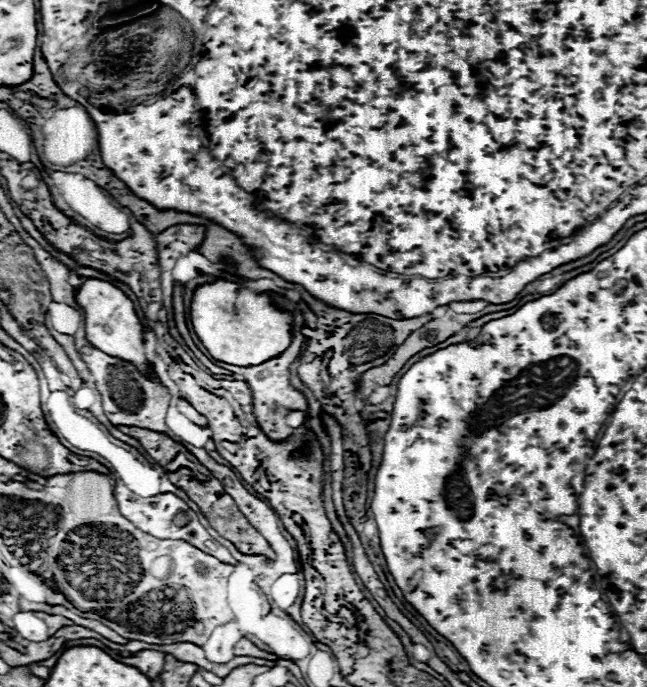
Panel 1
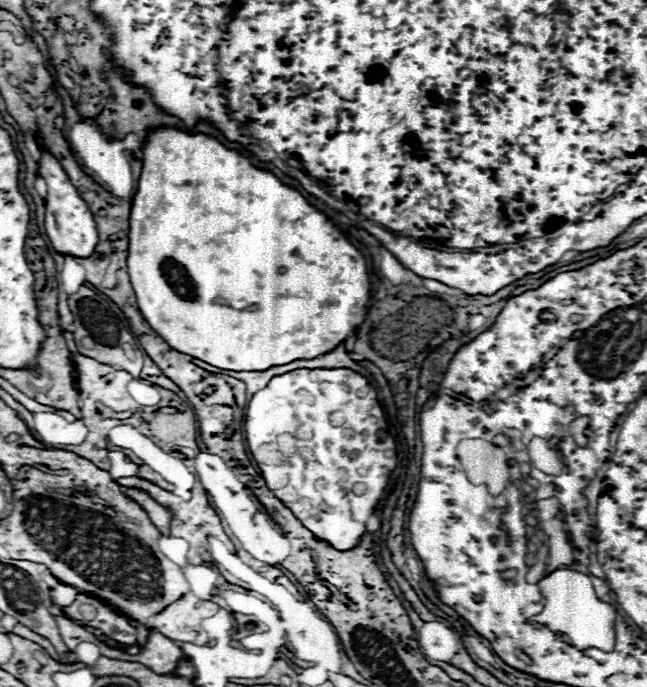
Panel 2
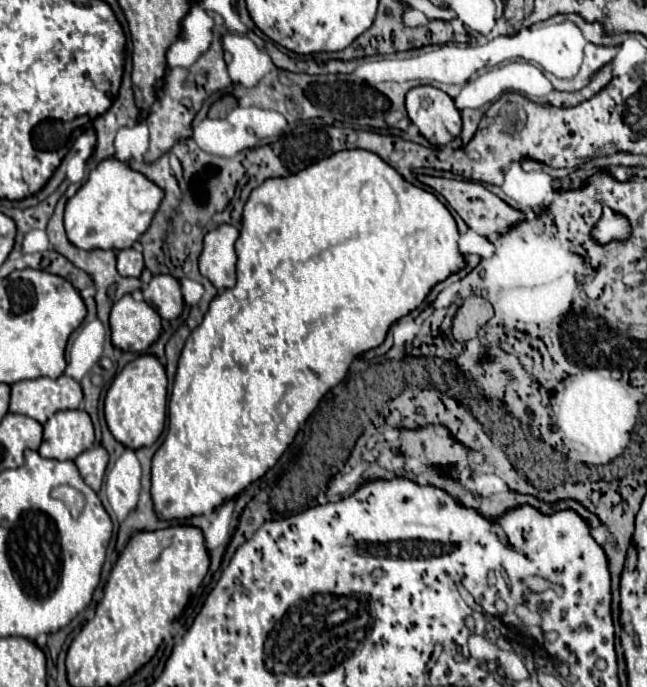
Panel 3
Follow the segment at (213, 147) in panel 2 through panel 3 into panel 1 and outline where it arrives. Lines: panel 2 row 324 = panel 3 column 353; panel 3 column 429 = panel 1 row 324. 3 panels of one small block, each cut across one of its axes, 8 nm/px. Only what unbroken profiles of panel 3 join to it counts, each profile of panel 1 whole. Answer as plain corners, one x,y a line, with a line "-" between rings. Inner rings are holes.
218,278
214,282
204,282
196,286
190,302
190,322
200,338
200,342
206,346
212,358
222,360
232,366
256,366
266,360
272,360
280,356
290,344
292,344
292,324
294,324
294,314
288,310
278,308
272,298
264,292
254,292
240,282
228,280
228,278

